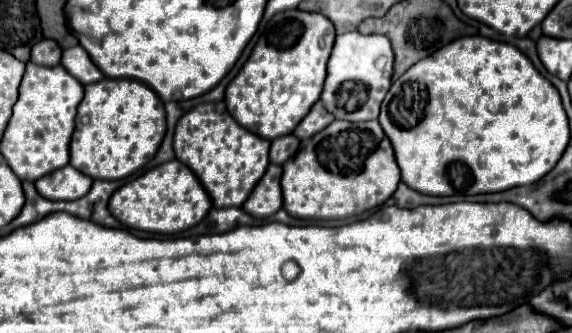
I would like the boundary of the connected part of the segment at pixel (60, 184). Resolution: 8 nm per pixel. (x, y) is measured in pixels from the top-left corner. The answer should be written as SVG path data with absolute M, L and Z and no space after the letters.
M64 166L36 180L36 190L48 200L78 200L90 190L90 186L90 176L82 176L82 172L72 166Z

